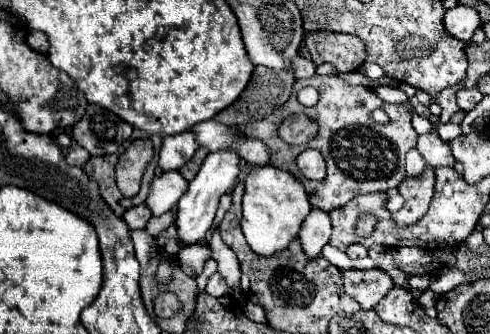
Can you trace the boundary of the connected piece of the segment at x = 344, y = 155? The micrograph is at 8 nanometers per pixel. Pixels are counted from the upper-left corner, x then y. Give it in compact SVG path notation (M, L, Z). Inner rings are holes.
M317 75L295 81L289 101L281 109L277 109L277 113L273 113L271 117L265 117L261 121L251 121L249 125L245 125L243 133L247 137L265 141L273 153L271 165L291 171L299 179L299 169L295 159L301 151L297 151L297 147L283 143L277 135L277 127L281 125L281 121L293 113L305 113L319 123L319 133L313 139L313 149L319 149L323 153L327 163L327 177L319 183L311 183L309 179L301 181L315 209L331 213L333 209L343 207L347 201L351 201L357 195L389 191L405 179L405 153L417 145L419 135L411 125L411 113L403 105L387 105L377 97L373 89L351 87L335 77ZM307 85L313 85L319 91L319 103L315 107L303 107L297 101L297 93ZM377 107L383 107L383 111L391 119L389 123L379 125L371 119L371 111Z

